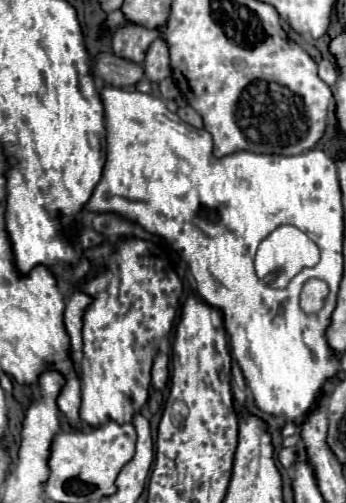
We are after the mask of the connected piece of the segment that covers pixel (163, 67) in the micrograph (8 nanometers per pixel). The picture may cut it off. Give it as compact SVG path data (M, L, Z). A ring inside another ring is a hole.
M154 40L144 60L144 74L150 82L162 82L170 74L170 54L164 40Z

